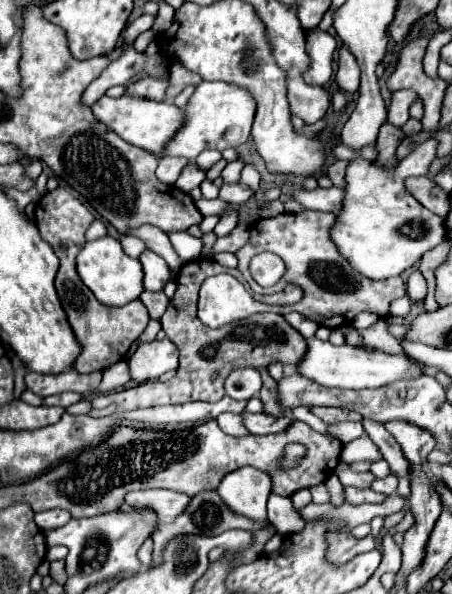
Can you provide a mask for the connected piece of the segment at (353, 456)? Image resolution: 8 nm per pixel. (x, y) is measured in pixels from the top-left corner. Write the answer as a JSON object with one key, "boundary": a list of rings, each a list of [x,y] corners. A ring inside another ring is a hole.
{"boundary":[[[367,435],[343,445],[341,449],[341,461],[345,463],[357,463],[357,461],[373,463],[373,461],[379,461],[381,457],[383,455],[377,453],[377,445]]]}

